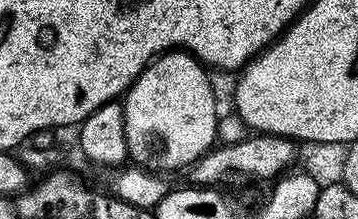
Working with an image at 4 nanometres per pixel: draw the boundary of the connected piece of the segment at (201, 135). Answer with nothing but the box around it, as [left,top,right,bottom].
[121,50,219,176]

